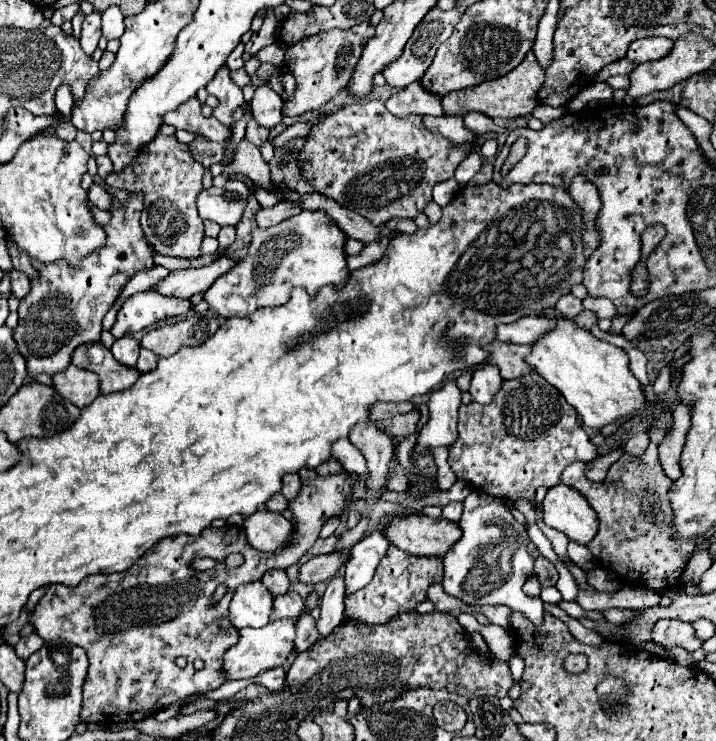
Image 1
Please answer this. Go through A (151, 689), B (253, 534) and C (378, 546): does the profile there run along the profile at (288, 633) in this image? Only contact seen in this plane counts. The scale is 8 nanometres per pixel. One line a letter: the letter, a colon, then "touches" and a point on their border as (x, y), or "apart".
A: touches (224, 654)
B: apart
C: apart

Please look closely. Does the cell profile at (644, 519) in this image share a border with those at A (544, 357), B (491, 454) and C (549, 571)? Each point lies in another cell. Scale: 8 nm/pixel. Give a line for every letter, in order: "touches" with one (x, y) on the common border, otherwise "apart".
A: touches (657, 429)
B: touches (568, 466)
C: apart

